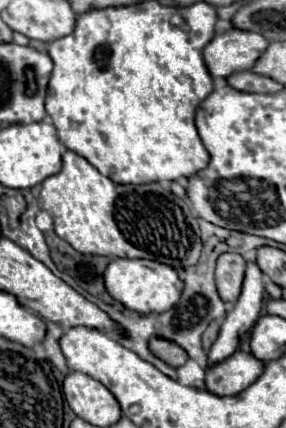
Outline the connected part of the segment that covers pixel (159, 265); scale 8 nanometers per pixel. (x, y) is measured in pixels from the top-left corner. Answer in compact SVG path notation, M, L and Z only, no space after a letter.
M115 258L109 262L105 270L105 286L107 292L125 304L129 310L139 314L149 312L165 312L177 304L181 298L181 290L185 290L185 282L179 278L179 272L163 262L153 262L145 258Z

